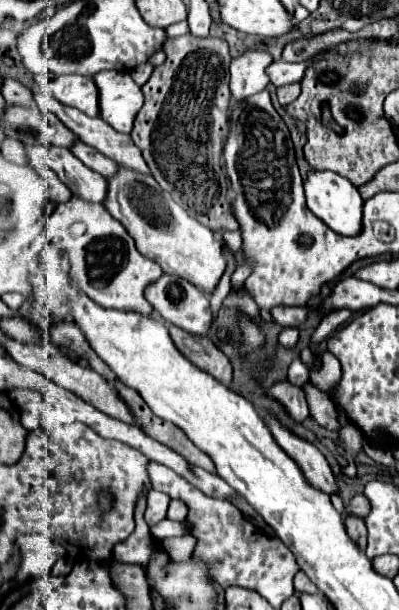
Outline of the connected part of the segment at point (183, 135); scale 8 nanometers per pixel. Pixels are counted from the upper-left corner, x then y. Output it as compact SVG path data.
M187 33L175 39L165 41L163 51L167 55L165 63L155 67L151 79L141 87L145 103L135 117L135 125L131 131L133 143L143 151L143 159L147 159L149 171L155 181L173 195L175 203L179 203L185 211L195 211L195 219L203 225L211 227L215 233L237 231L239 223L231 215L229 203L229 181L221 163L223 141L227 137L229 123L229 49L227 41L219 37L199 37Z

